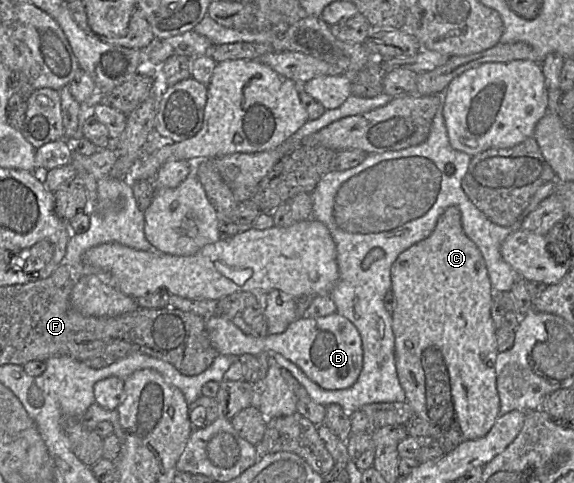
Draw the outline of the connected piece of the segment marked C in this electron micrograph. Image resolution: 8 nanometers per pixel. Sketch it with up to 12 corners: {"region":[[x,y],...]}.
{"region":[[450,206],[391,267],[406,402],[446,453],[500,416],[480,250]]}

